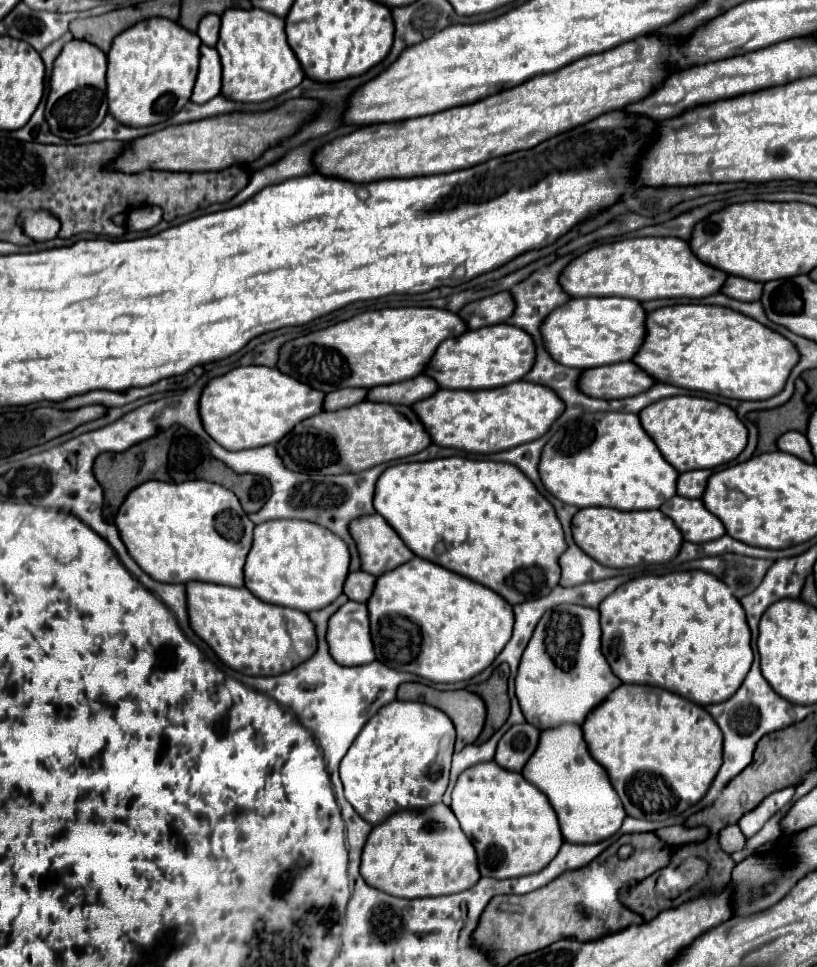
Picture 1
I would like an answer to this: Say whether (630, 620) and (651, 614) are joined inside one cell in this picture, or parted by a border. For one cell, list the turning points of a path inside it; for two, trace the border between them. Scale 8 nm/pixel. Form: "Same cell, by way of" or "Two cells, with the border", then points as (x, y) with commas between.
Same cell, by way of (640, 614)

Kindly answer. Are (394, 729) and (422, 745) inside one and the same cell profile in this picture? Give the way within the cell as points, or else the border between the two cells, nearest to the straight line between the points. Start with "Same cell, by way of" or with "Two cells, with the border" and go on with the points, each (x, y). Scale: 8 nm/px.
Same cell, by way of (414, 734)

